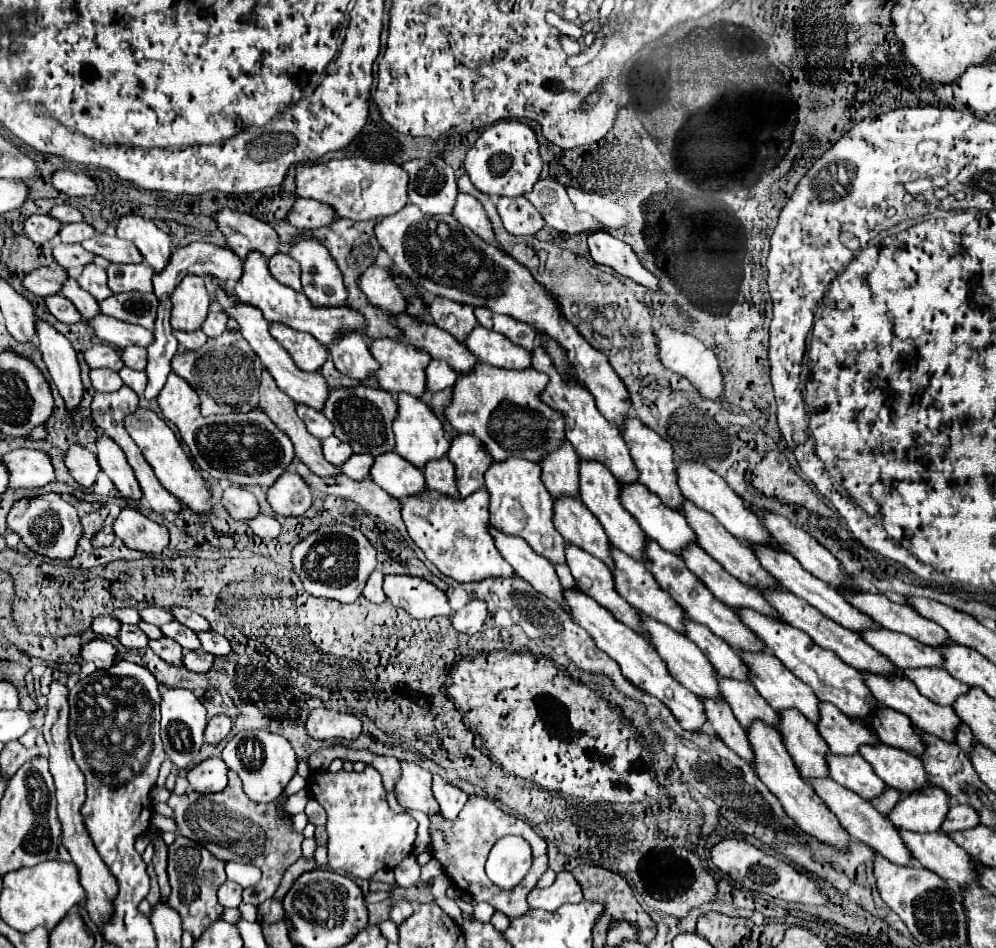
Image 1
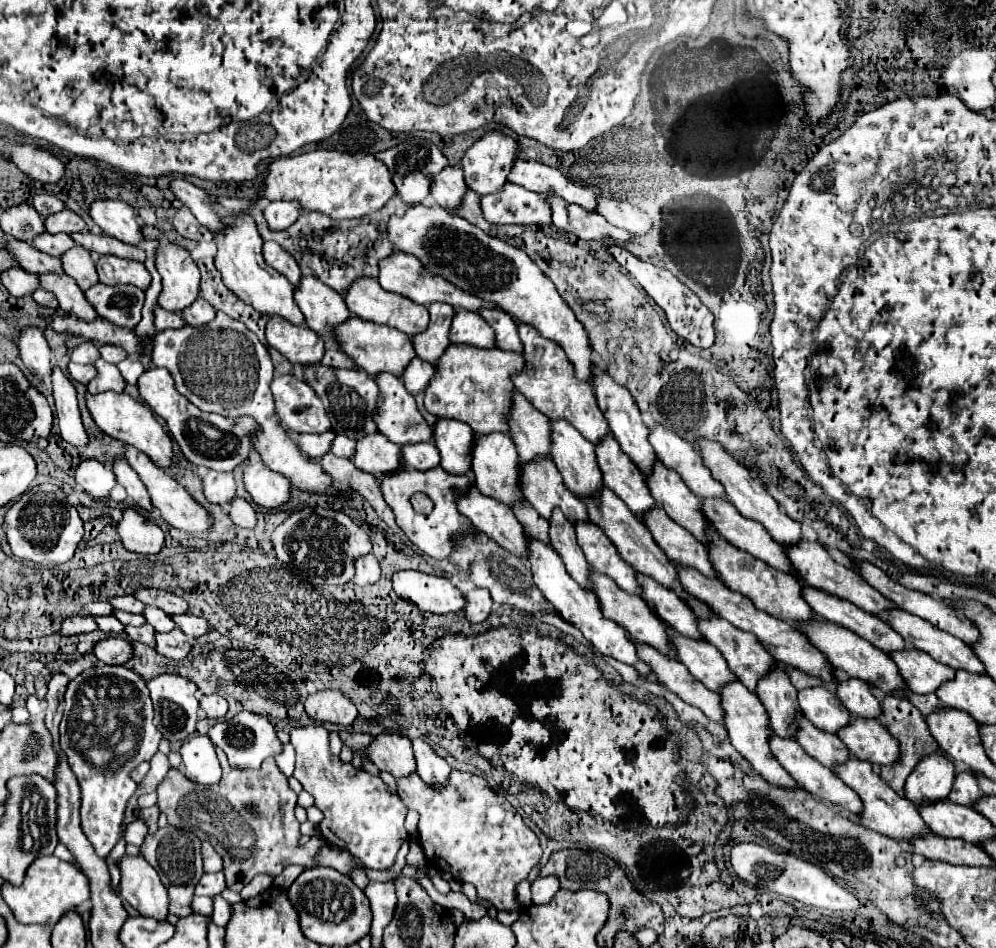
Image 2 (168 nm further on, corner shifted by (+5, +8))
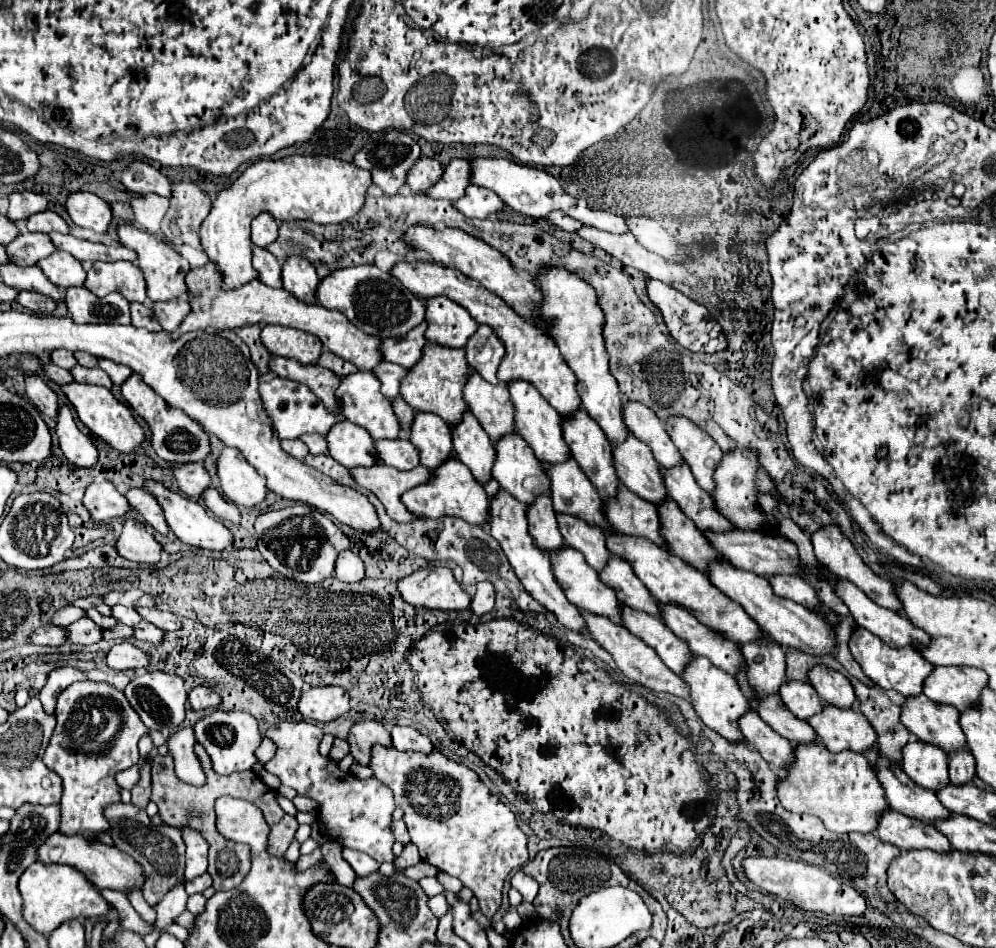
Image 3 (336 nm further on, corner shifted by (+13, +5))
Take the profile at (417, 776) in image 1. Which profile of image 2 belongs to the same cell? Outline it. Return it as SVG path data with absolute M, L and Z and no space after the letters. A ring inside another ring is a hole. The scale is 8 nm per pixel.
M385 733L375 739L375 743L367 749L367 757L381 769L391 773L395 779L405 775L413 775L417 771L417 763L413 759L413 747L409 747L409 739Z

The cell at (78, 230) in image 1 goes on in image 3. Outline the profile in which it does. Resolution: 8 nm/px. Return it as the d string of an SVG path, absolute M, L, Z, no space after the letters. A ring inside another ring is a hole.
M43 210L43 212L37 212L33 216L27 218L27 230L29 232L61 232L61 234L69 234L69 226L67 222L57 214L57 212L51 212L51 210Z

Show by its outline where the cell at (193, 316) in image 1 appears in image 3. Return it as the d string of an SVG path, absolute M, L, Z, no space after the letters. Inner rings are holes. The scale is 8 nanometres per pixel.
M119 224L117 226L117 236L119 242L125 248L131 248L137 252L137 266L143 270L145 274L145 282L147 282L147 298L151 302L161 302L161 300L173 300L179 298L187 292L185 288L185 274L189 272L189 262L177 254L169 244L165 244L163 240L159 240L157 236L139 230L131 224Z

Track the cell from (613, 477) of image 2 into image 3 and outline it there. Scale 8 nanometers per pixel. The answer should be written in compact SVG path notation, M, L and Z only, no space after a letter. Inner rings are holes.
M577 410L569 416L563 416L563 438L569 446L571 456L575 458L575 462L581 466L581 470L585 472L585 476L593 482L593 486L599 490L599 494L603 496L613 496L617 494L619 488L619 478L611 460L611 444L605 438L601 426L597 426L597 422L593 422L593 418L589 418L589 414L585 414L585 410Z

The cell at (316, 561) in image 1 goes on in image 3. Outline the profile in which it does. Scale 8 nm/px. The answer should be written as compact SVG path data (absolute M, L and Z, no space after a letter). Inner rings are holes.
M295 504L283 510L271 510L261 514L255 520L255 536L257 548L265 562L269 562L275 570L283 572L289 578L297 578L305 584L317 584L329 578L335 570L335 576L343 582L359 582L365 576L365 566L361 558L347 550L349 538L333 524L331 516L311 508L307 504ZM345 550L345 552L341 552ZM341 552L341 554L339 554ZM337 560L337 566L335 566Z

